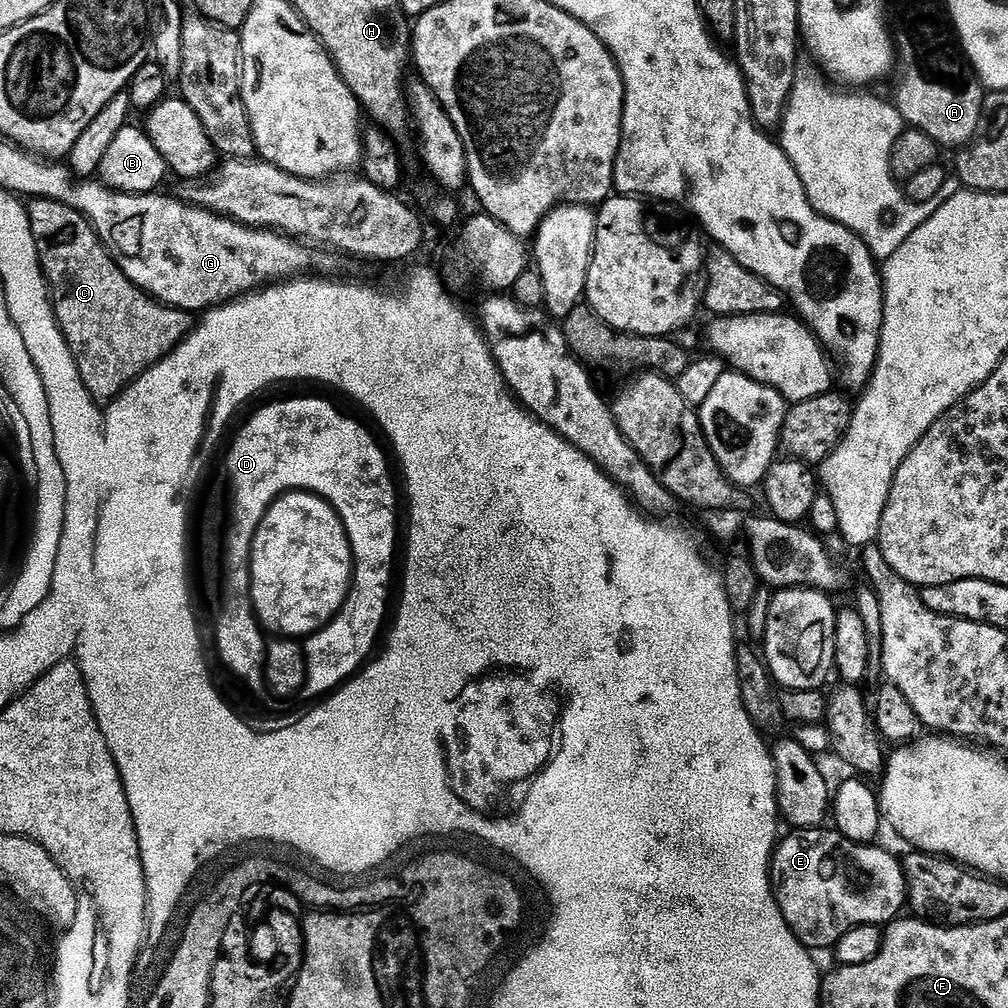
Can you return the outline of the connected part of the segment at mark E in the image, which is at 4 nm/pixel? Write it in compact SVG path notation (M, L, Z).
M828 826L789 831L789 836L786 837L785 840L783 837L783 839L775 845L771 859L770 873L772 892L780 907L781 914L784 915L785 921L792 932L797 934L808 932L806 944L807 947L812 950L815 950L815 948L831 949L842 938L842 934L846 934L852 929L849 920L846 920L846 918L832 916L834 898L842 892L840 888L836 888L836 884L832 882L832 878L826 876L826 856L822 854L822 852L824 852L824 838L829 836L832 831L833 829Z

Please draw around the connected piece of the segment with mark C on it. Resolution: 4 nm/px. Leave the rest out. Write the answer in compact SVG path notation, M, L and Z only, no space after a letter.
M47 199L27 201L26 207L36 250L40 254L40 267L44 270L44 279L50 293L52 311L56 314L56 323L60 325L60 332L68 349L72 351L88 393L97 402L111 402L124 391L124 376L138 377L156 365L152 360L152 320L156 320L160 328L164 328L164 324L168 324L168 328L176 328L176 336L184 336L184 324L194 324L194 320L189 313L161 304L143 292L137 284L130 282L84 213L75 211L63 199Z

